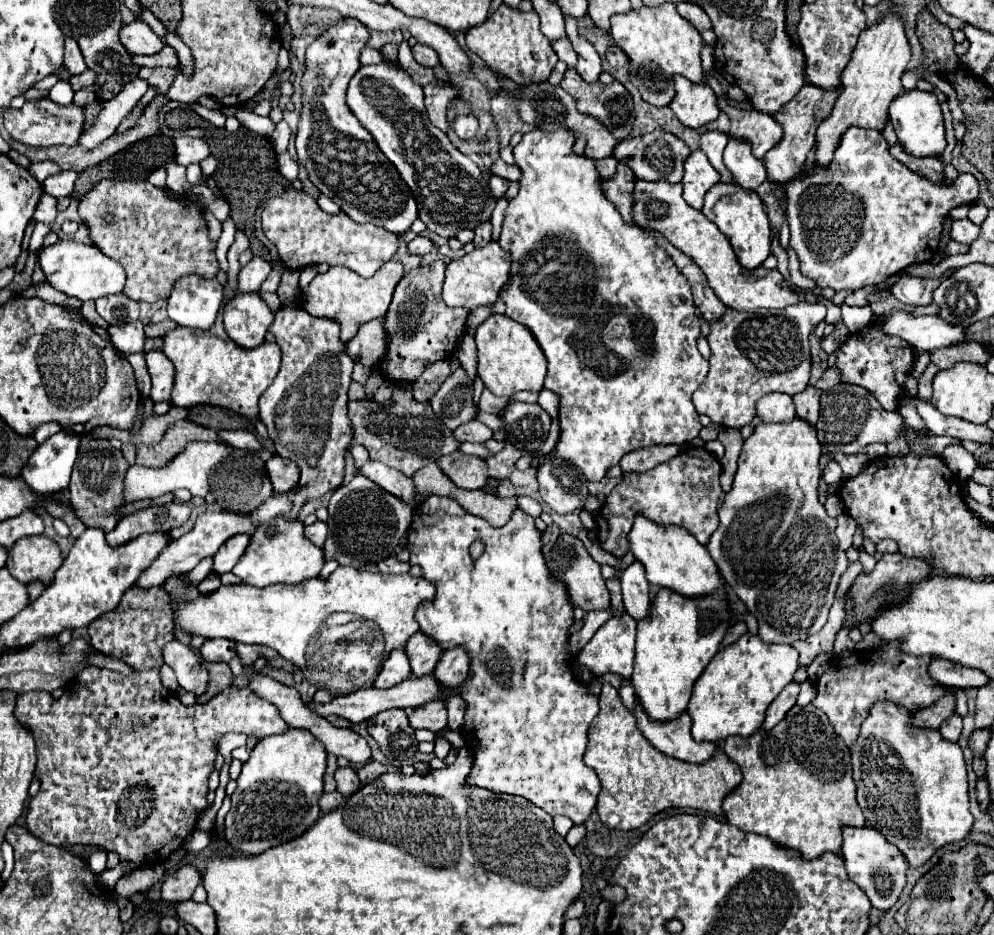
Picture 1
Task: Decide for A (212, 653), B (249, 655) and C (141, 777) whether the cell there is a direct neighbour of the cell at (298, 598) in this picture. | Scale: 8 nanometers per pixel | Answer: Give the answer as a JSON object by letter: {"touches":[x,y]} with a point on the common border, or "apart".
{"A":{"touches":[221,637]},"B":{"touches":[259,644]},"C":{"touches":[172,614]}}

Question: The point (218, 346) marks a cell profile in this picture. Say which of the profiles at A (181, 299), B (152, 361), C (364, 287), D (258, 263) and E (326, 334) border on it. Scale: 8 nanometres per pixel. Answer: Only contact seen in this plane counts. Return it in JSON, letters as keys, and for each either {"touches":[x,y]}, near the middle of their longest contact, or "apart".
{"A":{"touches":[198,329]},"B":{"touches":[173,371]},"C":"apart","D":"apart","E":{"touches":[273,379]}}

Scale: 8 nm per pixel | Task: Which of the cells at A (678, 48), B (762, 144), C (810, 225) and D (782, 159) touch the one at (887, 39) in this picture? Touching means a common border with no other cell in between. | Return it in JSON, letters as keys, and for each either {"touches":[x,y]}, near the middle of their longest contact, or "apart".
{"A":"apart","B":"apart","C":{"touches":[840,140]},"D":{"touches":[828,116]}}

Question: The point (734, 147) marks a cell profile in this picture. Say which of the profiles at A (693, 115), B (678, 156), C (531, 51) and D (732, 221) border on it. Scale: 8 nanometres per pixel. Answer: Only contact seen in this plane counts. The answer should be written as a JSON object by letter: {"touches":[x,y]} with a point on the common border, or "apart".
{"A":"apart","B":"apart","C":"apart","D":{"touches":[742,186]}}

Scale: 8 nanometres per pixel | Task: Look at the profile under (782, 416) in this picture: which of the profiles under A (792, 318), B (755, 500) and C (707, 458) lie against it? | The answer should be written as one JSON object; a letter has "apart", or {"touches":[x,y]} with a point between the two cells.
{"A":{"touches":[766,394]},"B":{"touches":[779,422]},"C":"apart"}

